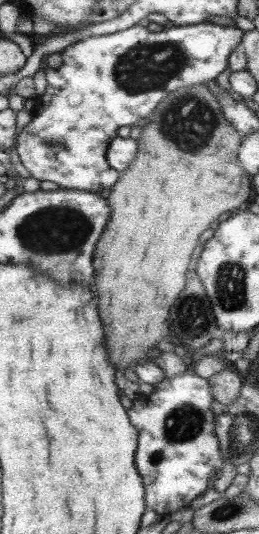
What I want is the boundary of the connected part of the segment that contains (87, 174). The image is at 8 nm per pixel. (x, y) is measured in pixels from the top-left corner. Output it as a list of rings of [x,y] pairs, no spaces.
[[[209,21],[194,25],[172,25],[169,28],[158,32],[150,32],[143,26],[134,25],[116,33],[96,36],[92,35],[92,37],[86,37],[86,39],[83,39],[82,41],[77,41],[72,45],[68,45],[66,49],[63,49],[59,53],[61,63],[57,68],[45,67],[45,92],[42,93],[42,95],[38,95],[33,98],[35,105],[31,119],[17,134],[16,155],[18,155],[20,163],[22,163],[24,169],[30,173],[30,177],[34,177],[34,179],[37,179],[38,181],[52,181],[52,183],[58,185],[59,189],[72,189],[77,190],[78,192],[100,193],[102,189],[112,188],[112,185],[114,185],[118,179],[119,173],[108,165],[108,161],[106,161],[106,150],[108,150],[110,140],[116,137],[118,128],[122,126],[130,126],[132,123],[136,123],[139,119],[148,117],[150,113],[154,111],[156,105],[158,105],[158,101],[162,100],[168,92],[188,86],[208,83],[214,80],[215,77],[218,77],[218,75],[227,68],[228,55],[232,53],[232,49],[239,47],[240,37],[242,37],[242,34],[243,31],[236,26],[221,26],[218,24],[212,24]]]

